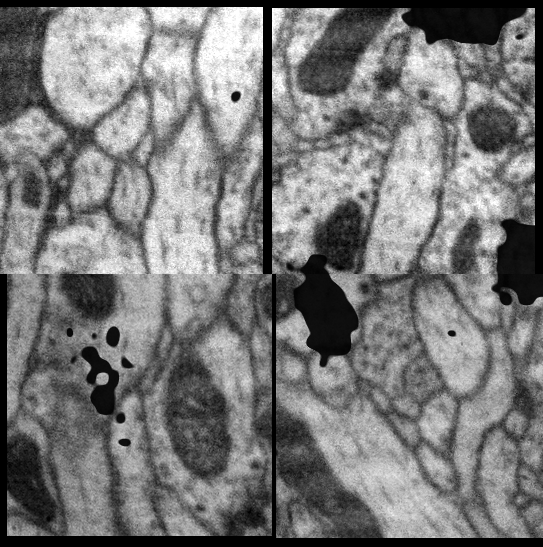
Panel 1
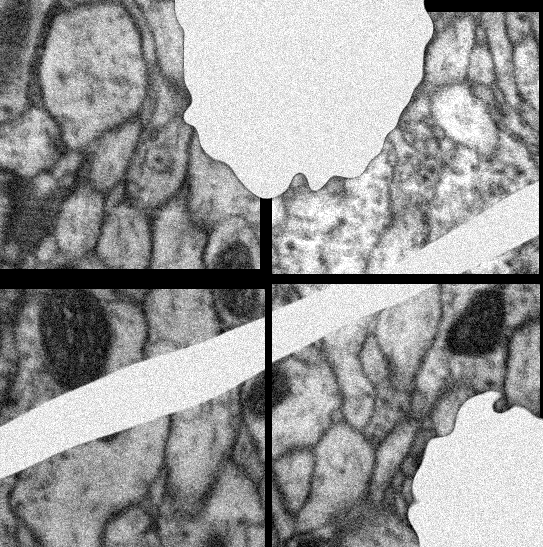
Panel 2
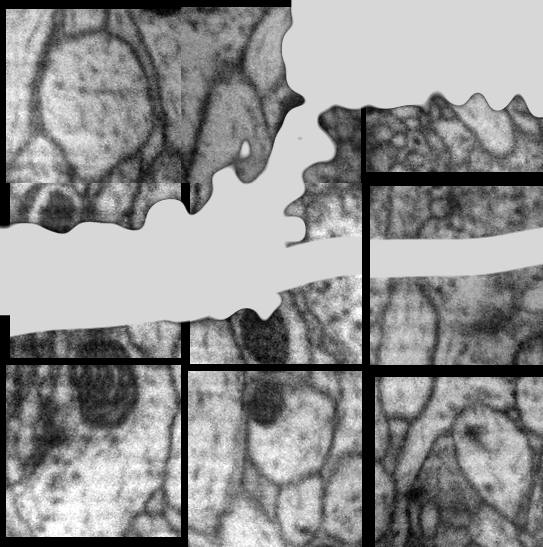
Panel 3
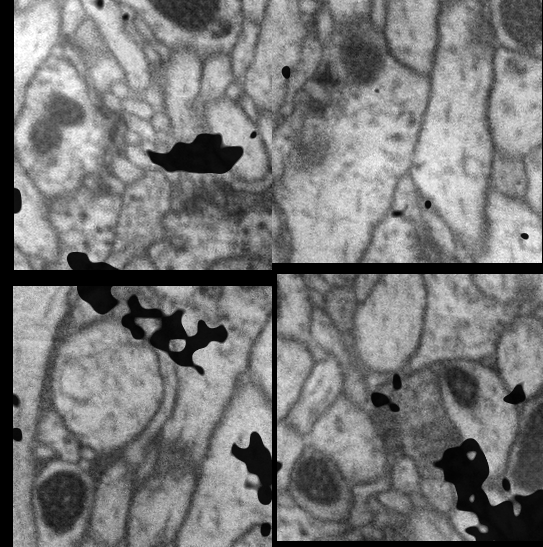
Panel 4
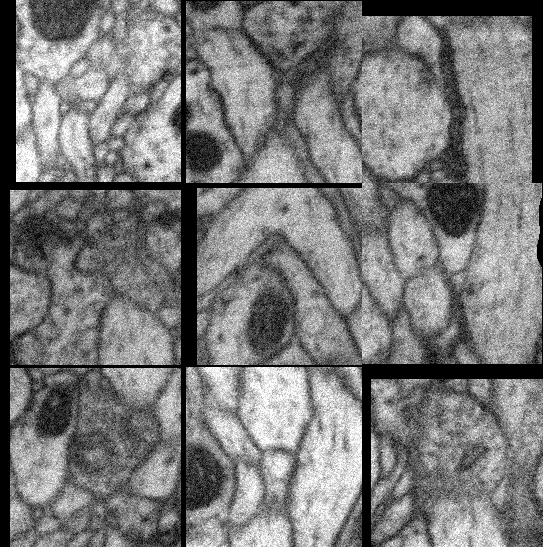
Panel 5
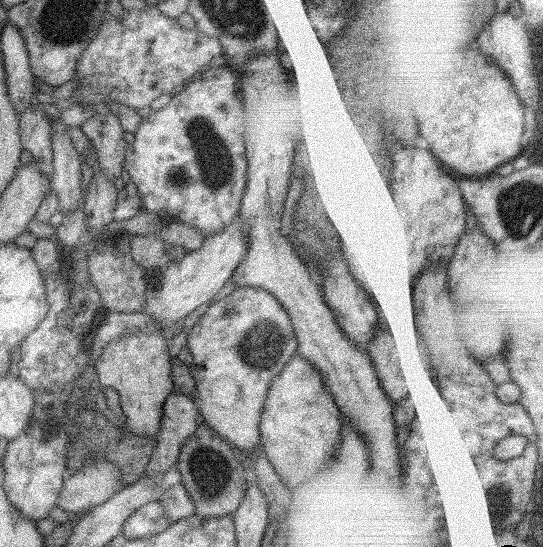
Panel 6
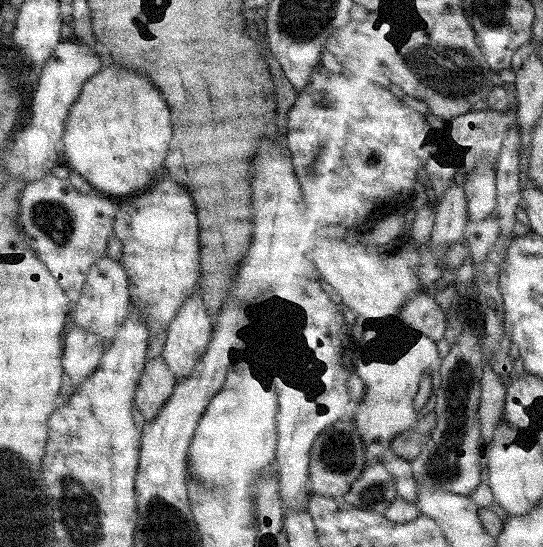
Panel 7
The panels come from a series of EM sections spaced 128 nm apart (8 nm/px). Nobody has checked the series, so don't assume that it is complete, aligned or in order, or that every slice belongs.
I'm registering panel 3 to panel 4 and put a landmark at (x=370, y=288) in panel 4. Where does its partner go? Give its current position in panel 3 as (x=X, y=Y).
(x=380, y=342)

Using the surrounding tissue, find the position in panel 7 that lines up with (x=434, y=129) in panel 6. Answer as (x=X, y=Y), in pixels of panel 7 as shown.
(x=149, y=138)

